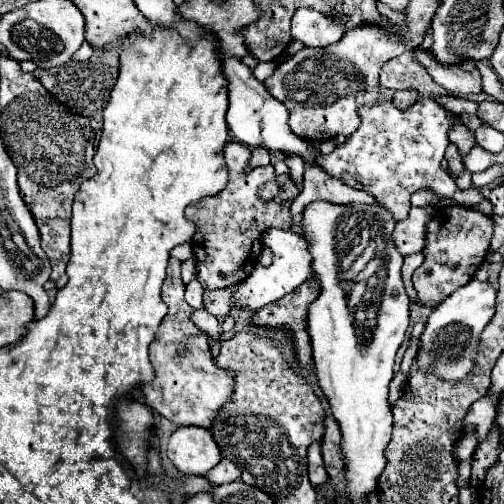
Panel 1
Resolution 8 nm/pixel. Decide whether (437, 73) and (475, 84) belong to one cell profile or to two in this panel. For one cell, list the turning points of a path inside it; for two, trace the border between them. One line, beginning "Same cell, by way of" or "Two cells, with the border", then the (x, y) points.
Same cell, by way of (456, 81)

